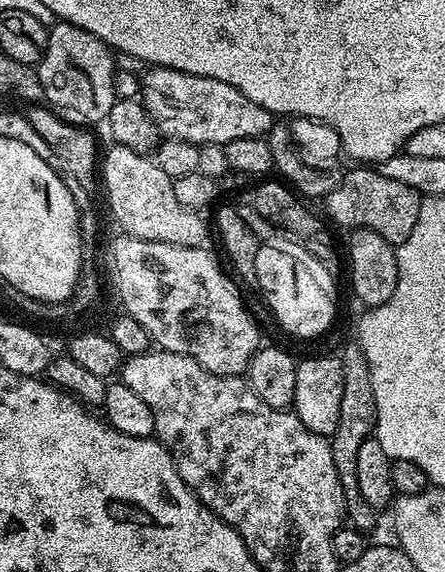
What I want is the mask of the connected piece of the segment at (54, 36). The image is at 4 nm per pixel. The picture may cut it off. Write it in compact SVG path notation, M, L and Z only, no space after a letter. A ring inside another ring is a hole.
M58 21L48 28L48 47L38 64L44 99L57 112L67 113L81 124L103 124L117 101L114 77L118 64L112 58L112 48L94 37L94 33L86 33L86 29L73 23Z

